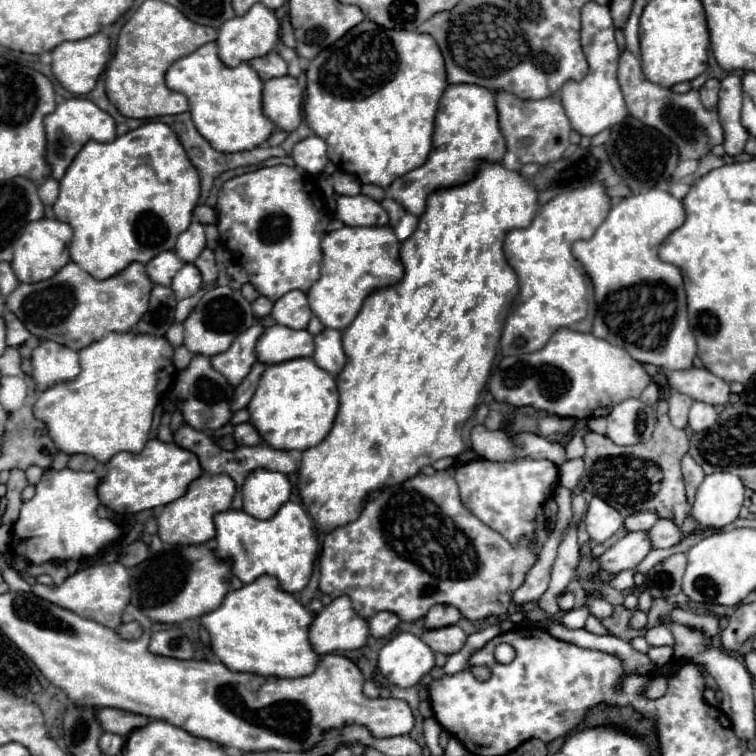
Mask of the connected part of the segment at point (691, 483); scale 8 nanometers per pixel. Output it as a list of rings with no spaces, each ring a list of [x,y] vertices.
[[[685,455],[681,467],[683,467],[683,477],[685,477],[685,487],[687,487],[687,501],[693,503],[695,491],[701,485],[705,473],[701,471],[701,467],[697,467],[697,463],[691,459],[691,455]]]

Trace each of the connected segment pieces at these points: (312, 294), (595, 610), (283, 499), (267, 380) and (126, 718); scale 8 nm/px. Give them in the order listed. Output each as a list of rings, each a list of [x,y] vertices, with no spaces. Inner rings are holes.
[[[389,225],[383,227],[341,227],[323,237],[321,277],[307,291],[311,311],[325,327],[343,331],[359,313],[361,303],[369,291],[389,287],[403,275],[399,259],[399,239]]]
[[[589,599],[589,611],[597,619],[605,619],[605,617],[613,615],[613,605],[607,603],[605,599]]]
[[[257,469],[243,483],[243,511],[255,519],[273,517],[291,497],[291,483],[287,475]]]
[[[311,357],[289,359],[283,363],[269,365],[259,381],[259,387],[249,401],[247,409],[251,423],[257,427],[265,443],[273,449],[299,449],[305,451],[315,447],[331,431],[337,415],[339,395],[335,377],[325,369],[317,367]]]
[[[111,707],[101,709],[99,719],[101,719],[101,725],[103,725],[105,731],[117,733],[117,735],[123,735],[123,737],[127,737],[133,729],[145,727],[151,721],[145,715],[135,715],[135,713],[129,713],[129,711],[123,711],[123,709],[111,709]]]

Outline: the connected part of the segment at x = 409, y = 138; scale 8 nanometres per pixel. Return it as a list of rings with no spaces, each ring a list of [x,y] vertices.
[[[369,19],[361,21],[359,25],[355,25],[351,31],[347,31],[337,43],[329,45],[325,51],[321,51],[307,69],[307,99],[305,99],[305,121],[307,125],[317,133],[317,137],[325,139],[327,143],[327,157],[341,169],[341,171],[349,171],[353,175],[357,175],[357,179],[361,179],[361,183],[373,183],[379,187],[389,187],[389,183],[393,183],[393,179],[421,167],[421,163],[425,163],[429,151],[431,151],[431,137],[433,137],[433,121],[435,121],[435,113],[437,113],[437,103],[443,95],[447,87],[447,73],[445,73],[445,61],[443,55],[437,47],[437,41],[427,35],[427,33],[415,33],[415,31],[405,31],[405,29],[385,29]]]

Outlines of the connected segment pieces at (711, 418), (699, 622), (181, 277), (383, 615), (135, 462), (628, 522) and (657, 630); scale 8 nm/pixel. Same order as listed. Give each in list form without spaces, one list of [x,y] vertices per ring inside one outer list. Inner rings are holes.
[[[695,401],[691,405],[691,411],[689,411],[689,427],[693,431],[705,431],[715,421],[717,421],[717,411],[715,411],[713,405],[701,403],[701,401]]]
[[[675,607],[671,611],[671,621],[679,621],[679,623],[685,623],[689,627],[697,627],[701,631],[705,631],[709,637],[717,635],[719,633],[719,617],[715,615],[699,615],[699,613],[693,613],[689,609],[683,609],[683,607]]]
[[[185,263],[183,269],[173,277],[173,283],[171,283],[171,289],[177,299],[187,299],[187,297],[195,295],[201,287],[203,287],[201,273],[197,271],[197,267],[193,263]]]
[[[381,611],[381,613],[375,613],[373,617],[369,617],[369,629],[371,629],[371,635],[373,637],[387,637],[395,631],[395,627],[399,625],[399,617],[391,611]]]
[[[159,439],[147,441],[141,453],[117,453],[107,463],[107,477],[97,487],[99,499],[105,507],[115,513],[139,513],[145,509],[163,507],[181,495],[185,495],[187,485],[203,473],[195,453]]]
[[[643,511],[643,513],[629,515],[629,517],[625,519],[625,527],[627,527],[627,531],[647,531],[647,529],[651,529],[657,521],[659,521],[659,515],[657,515],[655,511]]]
[[[665,625],[653,627],[645,633],[645,639],[651,647],[663,647],[663,645],[673,645],[673,635]]]

